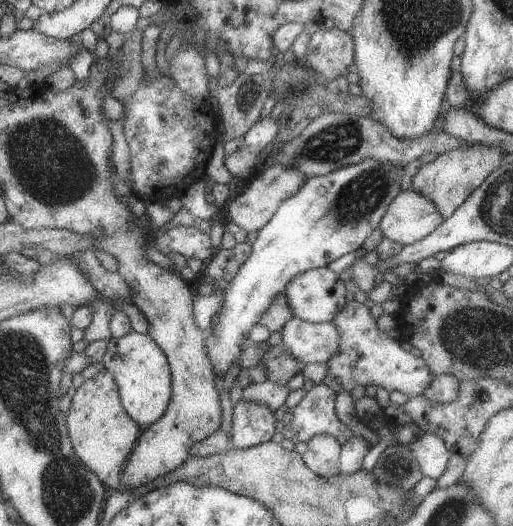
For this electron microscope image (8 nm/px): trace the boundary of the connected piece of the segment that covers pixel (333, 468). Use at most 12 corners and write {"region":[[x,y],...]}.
{"region":[[321,432],[301,454],[306,468],[321,477],[340,474],[341,445]]}

